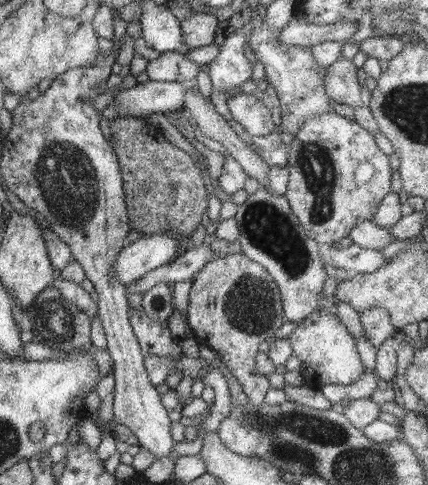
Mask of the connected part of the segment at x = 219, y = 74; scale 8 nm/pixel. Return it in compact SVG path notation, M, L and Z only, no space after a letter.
M243 25L220 44L220 52L214 62L207 64L211 90L229 91L244 85L252 76L252 64L244 56L244 42L252 34L252 25Z

